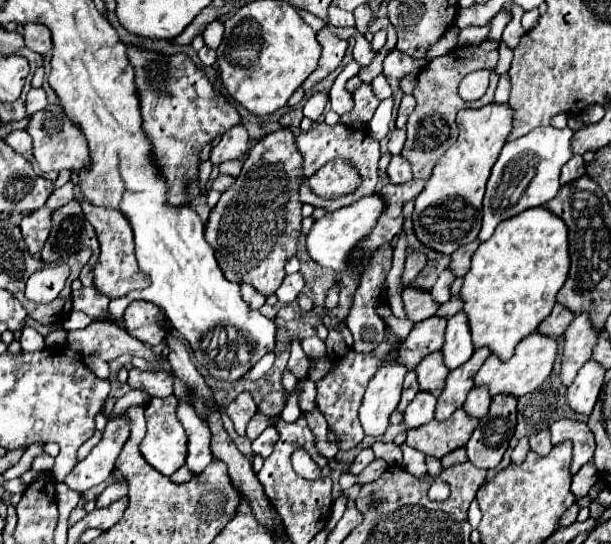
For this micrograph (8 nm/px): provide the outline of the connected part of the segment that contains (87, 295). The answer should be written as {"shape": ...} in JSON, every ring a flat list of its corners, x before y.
{"shape":[[82,287,80,291,72,293,72,309,82,311,90,317,104,317,108,313,108,303,110,299,102,293,98,293,94,287]]}

